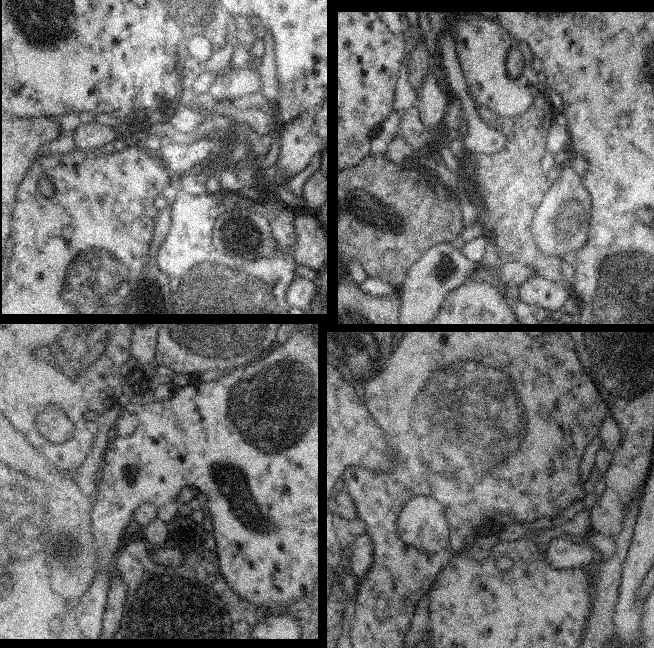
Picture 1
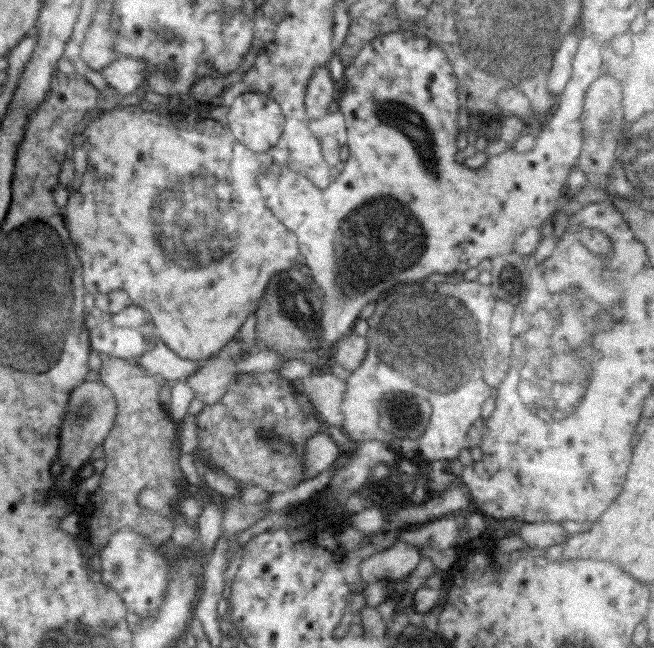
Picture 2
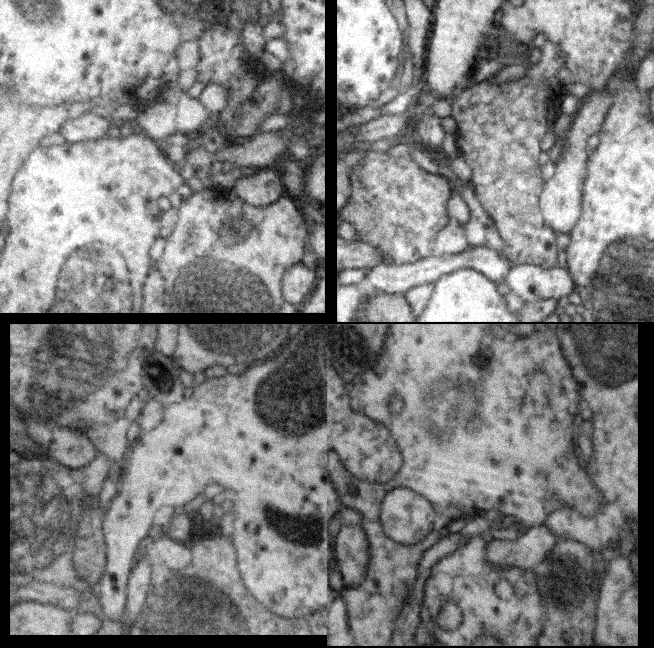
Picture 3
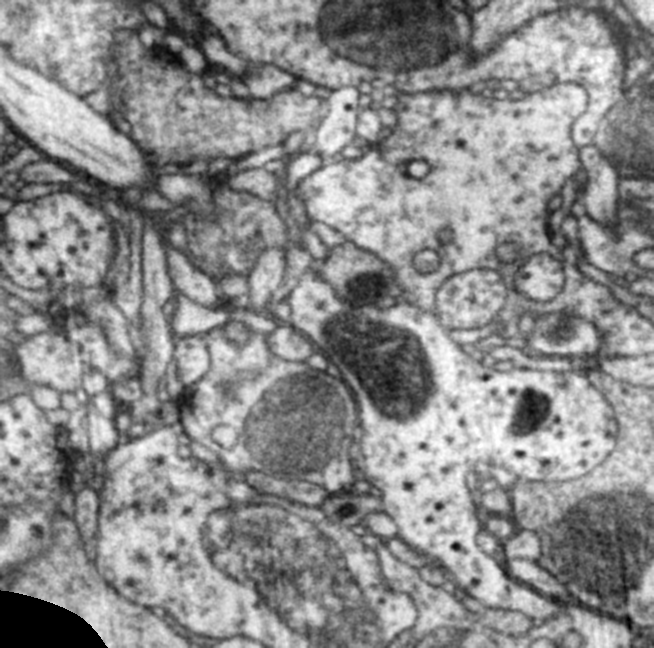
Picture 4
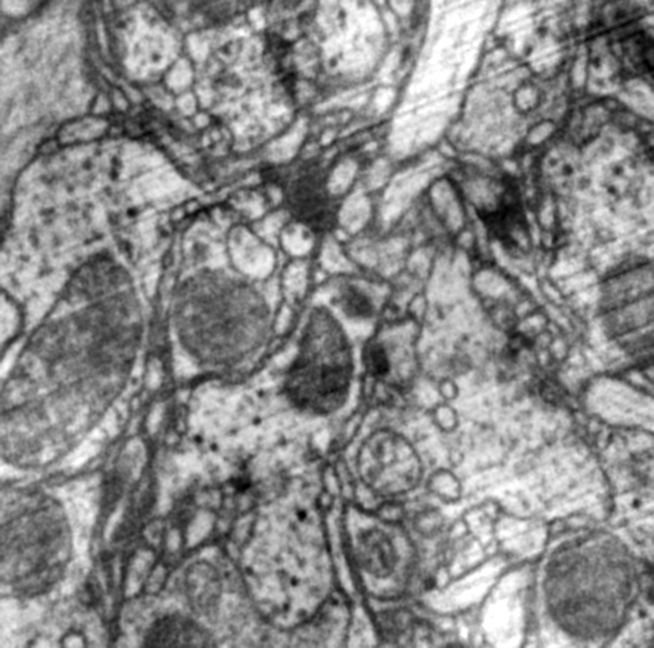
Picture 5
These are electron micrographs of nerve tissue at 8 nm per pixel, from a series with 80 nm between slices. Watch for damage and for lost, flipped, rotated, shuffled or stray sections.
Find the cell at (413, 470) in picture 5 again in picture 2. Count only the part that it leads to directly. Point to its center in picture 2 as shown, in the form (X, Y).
(403, 206)

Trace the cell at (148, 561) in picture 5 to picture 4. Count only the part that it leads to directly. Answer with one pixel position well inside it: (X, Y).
(527, 571)

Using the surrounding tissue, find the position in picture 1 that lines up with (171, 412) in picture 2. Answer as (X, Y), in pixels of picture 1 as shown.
(482, 229)

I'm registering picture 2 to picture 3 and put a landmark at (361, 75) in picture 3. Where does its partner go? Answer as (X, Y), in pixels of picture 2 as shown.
(273, 566)

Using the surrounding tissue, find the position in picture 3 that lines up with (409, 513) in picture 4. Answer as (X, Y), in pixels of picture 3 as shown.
(173, 436)

